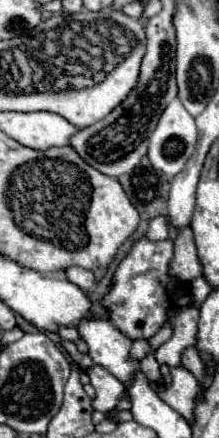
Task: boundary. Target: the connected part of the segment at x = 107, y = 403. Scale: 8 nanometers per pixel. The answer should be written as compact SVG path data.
M99 365L91 367L87 373L91 379L91 385L95 387L93 409L97 409L101 413L115 409L123 395L123 385L113 375L107 375L107 371L103 371L103 367L99 367Z

